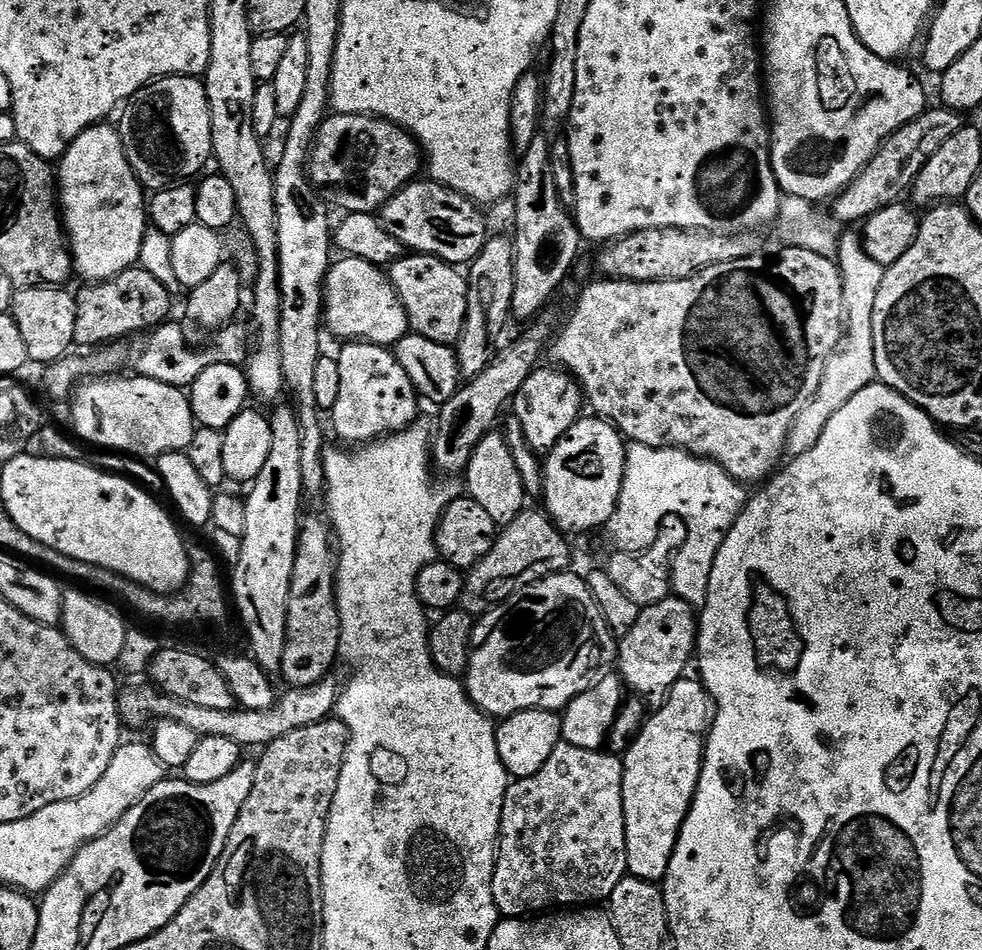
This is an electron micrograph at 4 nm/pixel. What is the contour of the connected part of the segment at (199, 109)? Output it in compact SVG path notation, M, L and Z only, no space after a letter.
M163 76L136 91L123 112L118 131L126 158L149 193L191 181L191 176L199 177L213 159L210 102L206 98L203 79Z

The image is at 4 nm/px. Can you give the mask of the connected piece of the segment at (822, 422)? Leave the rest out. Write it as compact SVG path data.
M844 234L840 238L838 263L842 278L842 294L844 295L844 315L846 317L846 335L838 351L828 360L824 377L815 398L806 405L802 414L792 427L788 436L787 451L793 457L806 454L806 450L814 450L818 446L818 438L822 438L822 430L830 423L830 418L858 394L866 386L877 383L876 363L874 362L874 302L878 299L878 290L882 286L885 265L874 262L870 254L866 254L861 237Z

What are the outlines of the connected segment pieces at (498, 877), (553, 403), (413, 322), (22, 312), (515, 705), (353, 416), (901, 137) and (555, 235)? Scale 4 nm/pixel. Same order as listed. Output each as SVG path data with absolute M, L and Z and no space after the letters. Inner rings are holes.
M562 740L538 773L509 783L491 884L495 906L503 917L521 919L559 908L598 904L614 894L614 886L628 875L623 773L619 755L608 750L582 750Z
M556 366L544 367L537 367L536 371L530 374L530 378L526 378L526 382L522 382L522 390L518 390L514 401L514 414L518 418L518 422L522 422L522 434L526 434L526 442L538 454L547 454L552 451L554 446L558 446L561 438L571 430L577 420L581 419L580 407L583 409L586 404L586 397L575 376L568 375L567 372Z
M405 254L387 269L396 293L408 314L408 327L430 342L455 345L460 339L468 309L468 281L459 267L437 256Z
M37 286L22 288L14 294L10 315L22 330L22 340L26 342L28 359L34 365L51 366L73 351L74 318L76 317L76 297L64 286Z
M569 570L542 578L530 586L526 586L518 594L511 596L506 603L499 604L496 608L490 609L490 611L483 613L483 615L479 617L478 623L472 629L472 653L470 654L470 662L468 663L466 687L470 699L472 699L487 716L503 718L513 716L514 713L521 712L522 710L530 710L531 708L560 712L567 708L571 700L578 698L578 694L582 694L587 688L592 687L592 685L596 683L598 679L596 668L602 667L607 660L615 661L617 659L617 637L614 635L612 629L608 627L608 623L604 620L603 614L600 613L599 606L596 605L595 598L590 594L587 579L585 579L583 575L575 576L574 572L575 571Z
M353 340L338 352L338 402L330 410L330 428L337 432L348 446L363 446L374 440L400 432L417 423L416 387L406 378L406 370L398 362L395 351L383 344L368 344Z
M937 106L927 109L916 119L903 124L898 131L884 140L879 151L867 164L854 183L844 189L835 199L835 219L843 225L849 226L852 222L861 223L878 210L890 204L897 203L907 189L913 187L917 174L925 168L926 162L945 145L946 141L954 136L962 127L965 119L961 113L952 108Z
M538 134L534 142L519 157L514 185L516 200L516 285L514 286L513 317L532 322L559 290L576 264L582 237L576 228L573 213L560 201L558 185L554 182L552 140Z

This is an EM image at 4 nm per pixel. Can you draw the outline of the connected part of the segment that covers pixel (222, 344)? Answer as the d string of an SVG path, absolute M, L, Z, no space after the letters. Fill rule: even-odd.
M165 322L153 328L151 332L143 337L144 345L136 352L136 357L131 357L131 371L138 376L154 378L154 382L166 382L166 386L175 388L191 389L192 383L206 370L215 364L243 365L250 355L250 332L240 325L240 322L227 324L215 333L216 336L205 348L196 349L188 341L184 328L180 324Z

